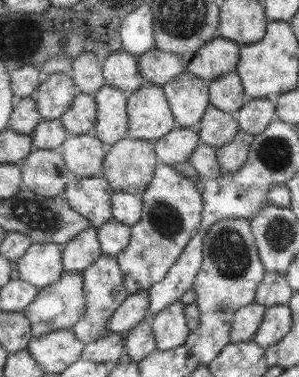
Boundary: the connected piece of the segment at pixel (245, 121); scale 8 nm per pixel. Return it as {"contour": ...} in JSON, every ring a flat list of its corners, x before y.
{"contour":[[264,98,248,100,243,109,235,114,241,131,254,136,263,134,277,117,277,106]]}

